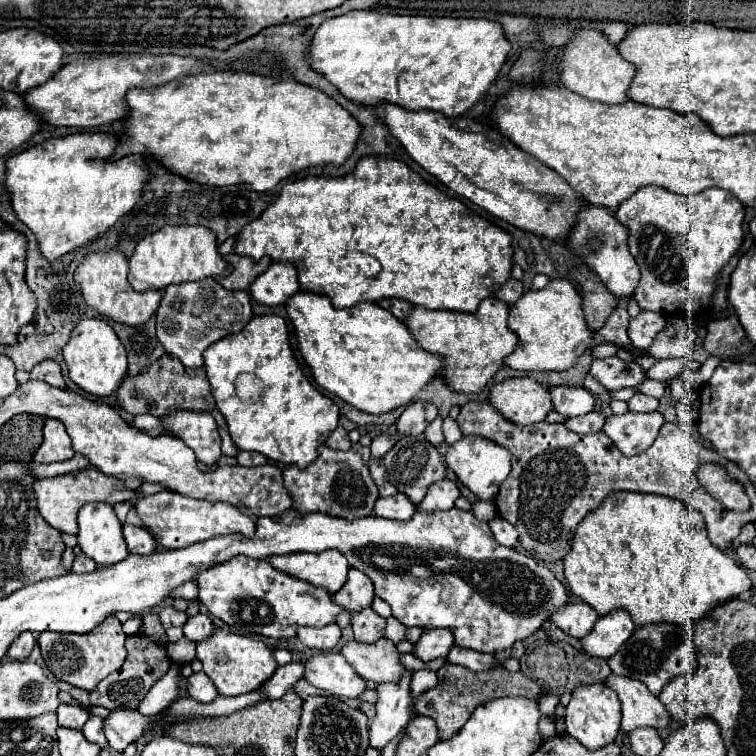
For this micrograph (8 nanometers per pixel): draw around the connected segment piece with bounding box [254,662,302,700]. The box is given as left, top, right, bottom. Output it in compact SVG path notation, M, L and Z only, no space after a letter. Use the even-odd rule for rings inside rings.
M290 662L290 664L286 664L286 666L282 666L282 668L278 668L260 688L256 688L254 692L258 692L258 694L264 694L268 700L276 700L276 698L280 698L286 690L290 690L292 688L292 684L296 682L296 680L300 680L302 678L302 664L298 662Z

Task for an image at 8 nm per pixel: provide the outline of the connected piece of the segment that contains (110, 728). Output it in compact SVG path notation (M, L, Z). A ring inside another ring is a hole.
M112 710L104 718L104 734L110 746L122 752L130 742L142 738L154 720L154 716L140 716L136 710Z

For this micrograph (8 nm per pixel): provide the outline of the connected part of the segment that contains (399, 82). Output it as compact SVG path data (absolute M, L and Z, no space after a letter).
M354 10L348 14L342 14L338 18L330 18L324 20L322 26L318 28L318 32L312 38L310 44L310 64L316 72L324 74L348 100L356 102L356 104L368 104L374 106L378 102L392 102L398 104L406 110L434 110L434 112L442 112L446 116L460 116L464 112L468 112L486 92L488 88L496 82L498 72L502 68L502 64L506 62L510 54L510 42L504 36L504 28L500 22L492 22L486 18L448 18L448 16L392 16L392 14L378 14L378 12L370 12L370 10Z

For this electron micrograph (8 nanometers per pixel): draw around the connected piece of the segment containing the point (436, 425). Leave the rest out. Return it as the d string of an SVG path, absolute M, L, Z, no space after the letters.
M440 416L424 430L424 436L426 436L426 440L432 442L434 446L438 446L440 442L444 442L444 436L442 436L442 418L440 418Z

